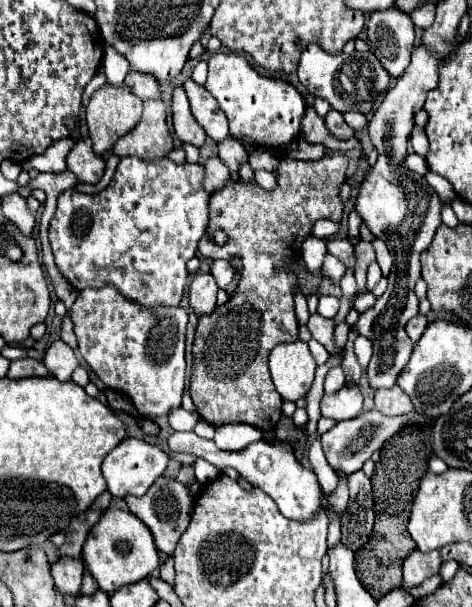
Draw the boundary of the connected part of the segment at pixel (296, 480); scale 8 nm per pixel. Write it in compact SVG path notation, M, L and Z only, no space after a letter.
M190 431L190 433L174 433L168 439L168 445L176 453L192 453L196 457L202 457L208 463L216 465L220 471L226 469L226 467L236 469L240 473L240 477L244 477L248 483L252 483L254 487L258 487L264 493L268 493L276 501L278 509L288 519L304 521L304 519L310 519L316 513L318 499L320 499L318 479L316 479L316 475L310 469L302 467L296 461L296 457L292 453L292 447L286 441L274 443L274 441L264 441L262 439L262 441L256 441L252 445L248 445L242 451L222 451L222 449L218 449L214 445L214 441L202 439L194 431Z

